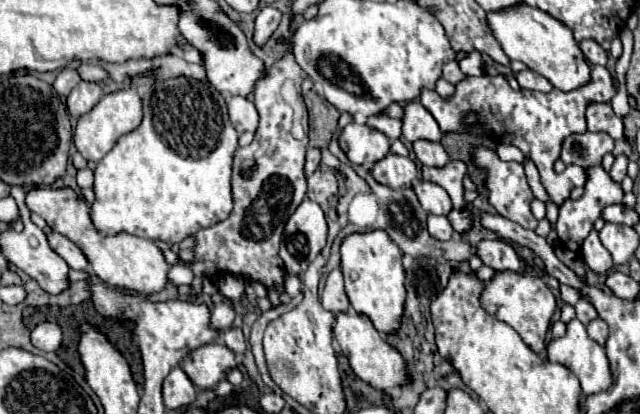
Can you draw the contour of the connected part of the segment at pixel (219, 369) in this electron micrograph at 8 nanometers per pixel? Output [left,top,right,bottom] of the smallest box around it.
[183,343,235,389]

